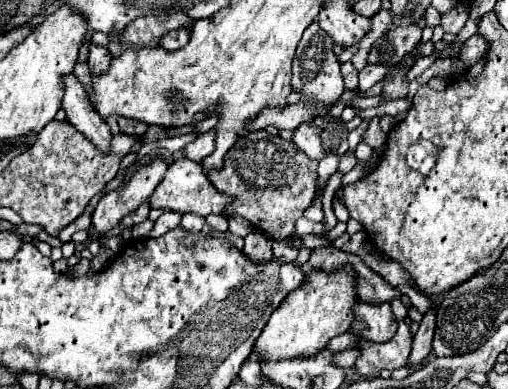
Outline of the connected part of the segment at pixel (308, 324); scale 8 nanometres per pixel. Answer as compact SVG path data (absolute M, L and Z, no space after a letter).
M351 267L337 273L309 271L305 285L287 295L285 301L271 313L263 333L253 345L253 353L261 363L317 355L335 335L349 331L353 321L351 307L355 299L355 273Z

